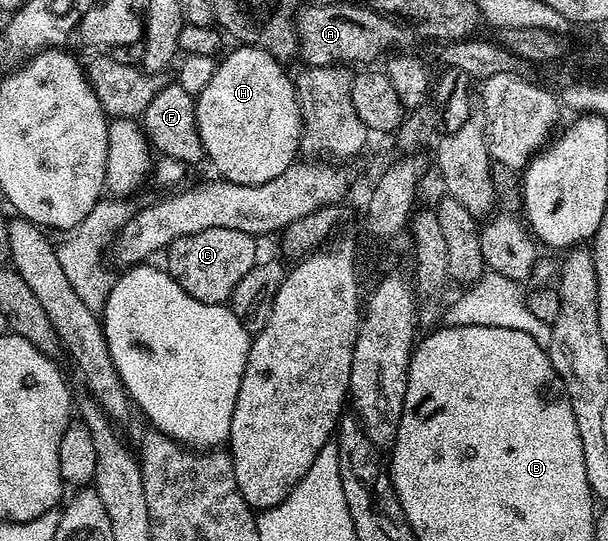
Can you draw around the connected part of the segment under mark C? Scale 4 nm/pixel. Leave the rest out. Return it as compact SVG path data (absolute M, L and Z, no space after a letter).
M225 227L190 233L190 237L178 237L178 241L166 248L166 270L178 285L182 285L182 289L186 289L186 293L190 293L190 297L194 297L194 301L227 304L238 281L242 281L258 261L256 243L253 236Z

